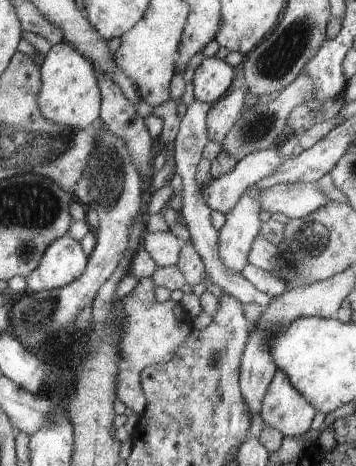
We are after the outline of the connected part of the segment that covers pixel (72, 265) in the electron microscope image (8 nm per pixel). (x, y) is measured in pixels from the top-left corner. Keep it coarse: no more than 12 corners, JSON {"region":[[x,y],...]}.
{"region":[[80,241],[48,245],[25,279],[28,295],[65,287],[86,272]]}

